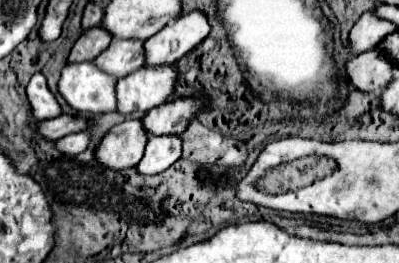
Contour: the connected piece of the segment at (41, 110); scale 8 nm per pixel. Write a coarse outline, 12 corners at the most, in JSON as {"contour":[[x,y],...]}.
{"contour":[[41,72],[31,76],[27,92],[37,120],[61,114]]}

